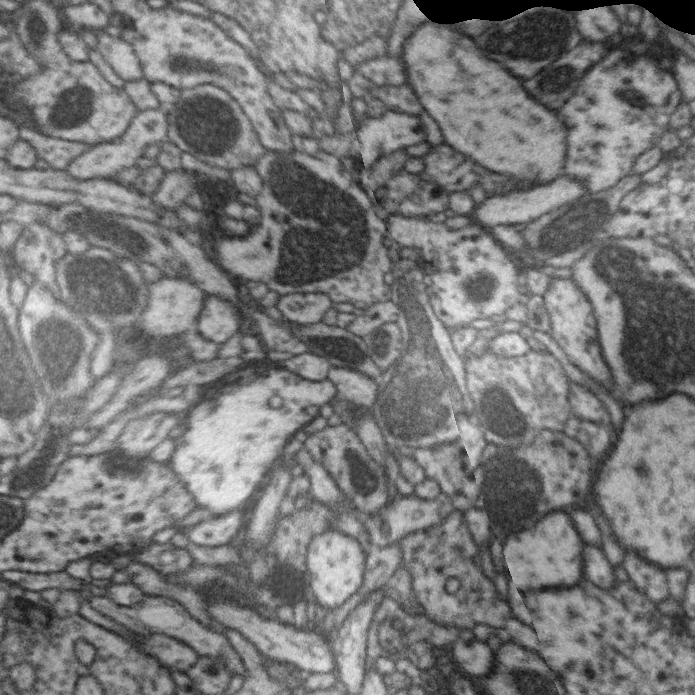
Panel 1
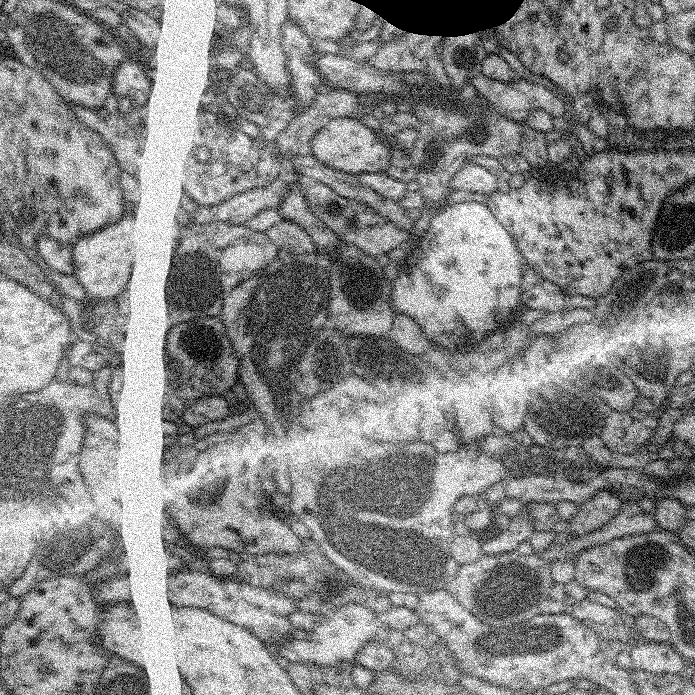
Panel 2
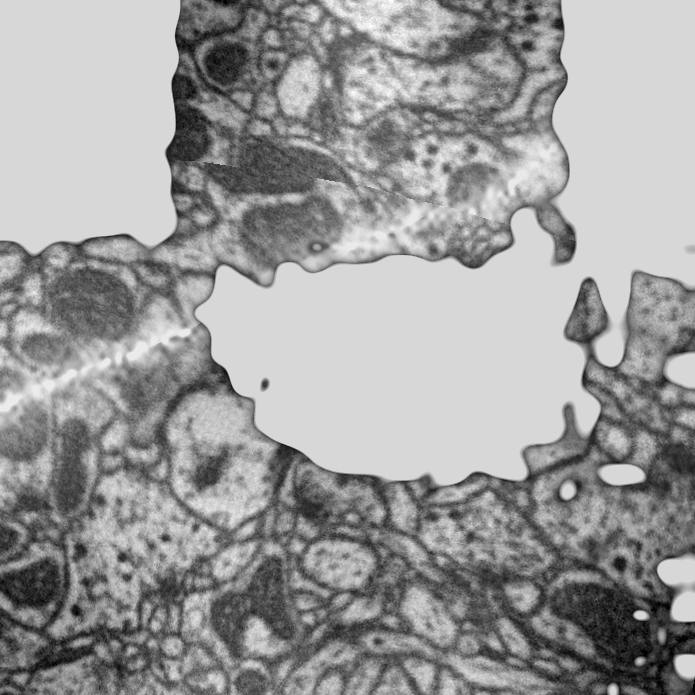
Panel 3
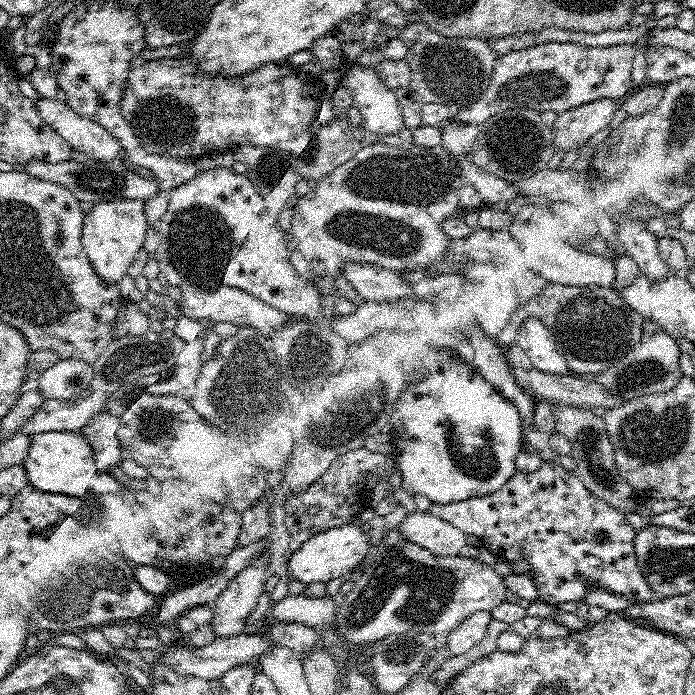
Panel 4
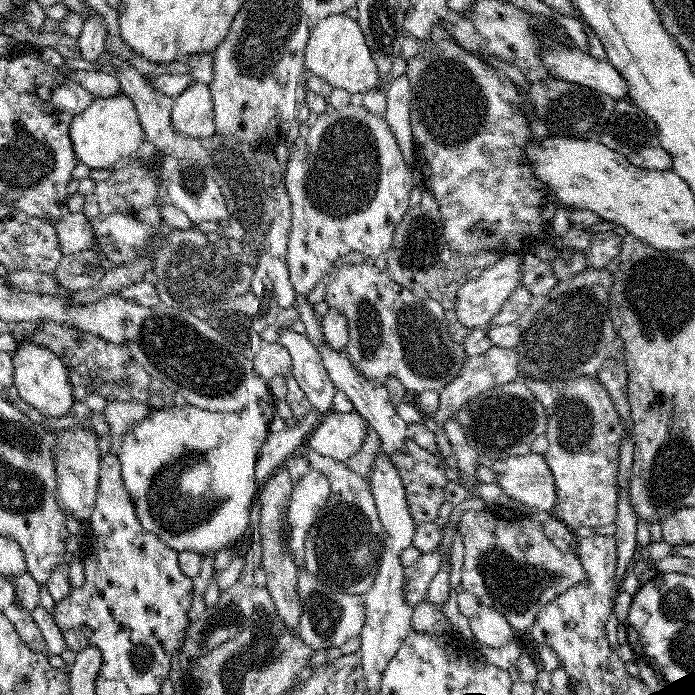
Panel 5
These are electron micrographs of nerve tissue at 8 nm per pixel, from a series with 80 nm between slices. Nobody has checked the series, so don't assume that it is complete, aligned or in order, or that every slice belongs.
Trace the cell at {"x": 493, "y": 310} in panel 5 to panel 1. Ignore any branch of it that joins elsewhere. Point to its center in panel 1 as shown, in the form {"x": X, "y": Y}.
{"x": 393, "y": 131}

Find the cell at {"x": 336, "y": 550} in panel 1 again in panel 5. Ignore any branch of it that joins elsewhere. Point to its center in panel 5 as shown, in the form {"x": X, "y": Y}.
{"x": 42, "y": 379}

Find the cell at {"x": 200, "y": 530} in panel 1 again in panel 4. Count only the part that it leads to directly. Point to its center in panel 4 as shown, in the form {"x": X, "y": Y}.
{"x": 440, "y": 538}

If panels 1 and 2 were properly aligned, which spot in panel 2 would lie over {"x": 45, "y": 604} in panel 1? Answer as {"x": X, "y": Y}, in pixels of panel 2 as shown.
{"x": 601, "y": 108}

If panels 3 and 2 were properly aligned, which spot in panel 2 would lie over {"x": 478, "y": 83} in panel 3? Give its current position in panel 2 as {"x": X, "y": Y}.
{"x": 170, "y": 585}

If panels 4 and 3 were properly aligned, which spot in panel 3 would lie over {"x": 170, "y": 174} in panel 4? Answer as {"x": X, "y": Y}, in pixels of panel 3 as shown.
{"x": 493, "y": 135}

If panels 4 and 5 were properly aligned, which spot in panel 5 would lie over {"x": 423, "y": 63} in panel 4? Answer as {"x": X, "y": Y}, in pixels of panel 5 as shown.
{"x": 568, "y": 296}

